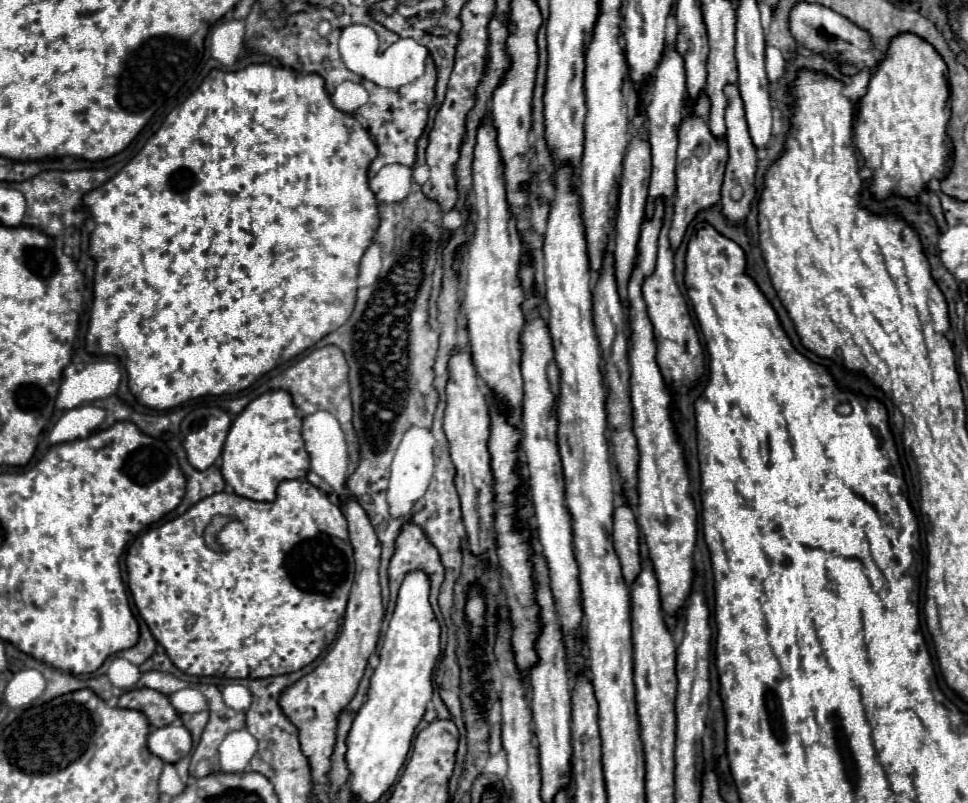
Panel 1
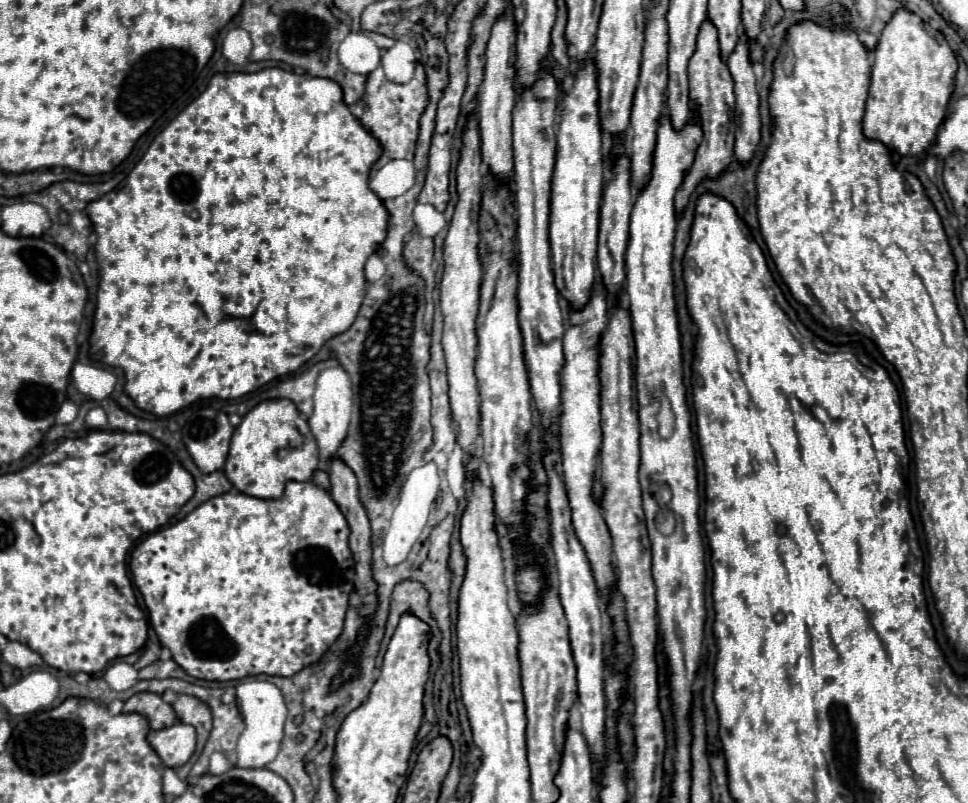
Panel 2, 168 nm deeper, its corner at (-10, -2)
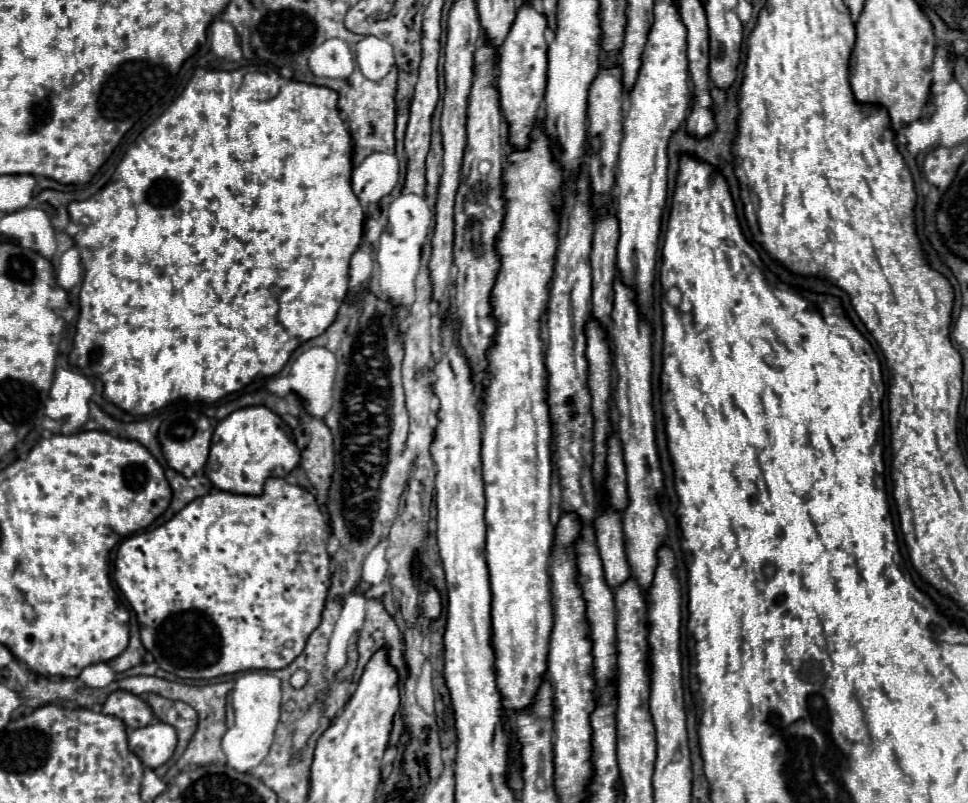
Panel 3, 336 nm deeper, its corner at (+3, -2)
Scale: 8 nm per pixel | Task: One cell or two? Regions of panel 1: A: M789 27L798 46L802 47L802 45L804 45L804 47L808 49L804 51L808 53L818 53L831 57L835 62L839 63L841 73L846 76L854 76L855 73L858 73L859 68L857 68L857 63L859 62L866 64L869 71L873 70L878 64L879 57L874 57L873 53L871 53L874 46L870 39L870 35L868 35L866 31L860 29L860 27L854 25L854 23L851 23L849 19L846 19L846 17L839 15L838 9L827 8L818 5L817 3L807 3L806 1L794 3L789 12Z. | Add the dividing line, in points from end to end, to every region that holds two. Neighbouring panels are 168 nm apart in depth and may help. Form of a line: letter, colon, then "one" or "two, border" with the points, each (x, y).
A: one

